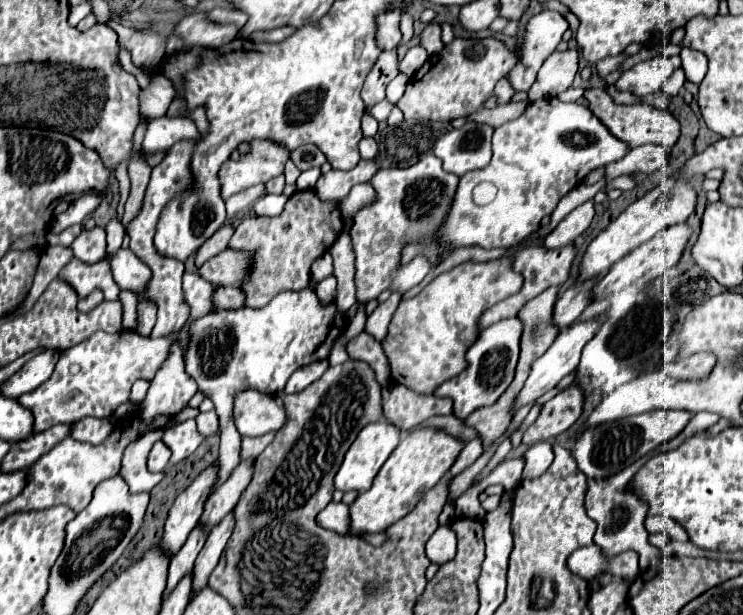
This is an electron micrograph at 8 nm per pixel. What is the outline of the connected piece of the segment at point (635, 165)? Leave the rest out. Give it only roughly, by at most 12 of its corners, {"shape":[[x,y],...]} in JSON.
{"shape":[[660,144],[632,148],[608,164],[606,178],[652,174],[668,166]]}

